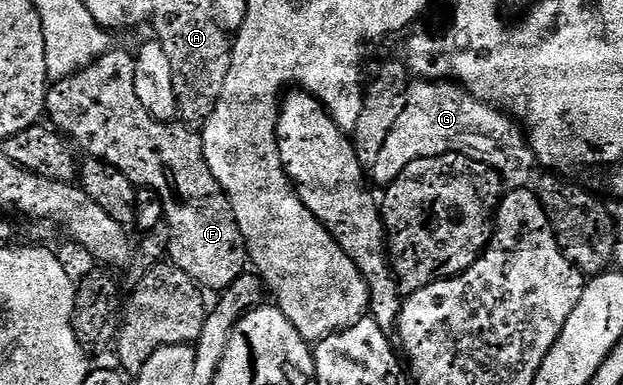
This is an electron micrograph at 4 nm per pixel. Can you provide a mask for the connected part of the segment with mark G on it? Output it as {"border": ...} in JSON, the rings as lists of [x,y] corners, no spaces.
{"border":[[[417,78],[407,90],[399,122],[395,122],[391,134],[387,134],[387,142],[383,142],[383,150],[379,150],[379,158],[375,158],[372,183],[388,186],[411,162],[448,152],[458,152],[495,170],[509,190],[526,187],[535,176],[535,161],[526,133],[512,115],[475,98],[456,82]]]}

